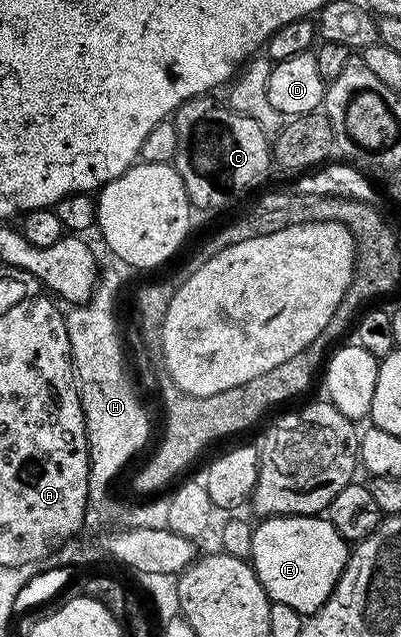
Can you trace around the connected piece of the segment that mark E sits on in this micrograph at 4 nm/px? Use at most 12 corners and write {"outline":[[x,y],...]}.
{"outline":[[331,521],[258,535],[272,602],[310,620],[336,601],[353,547]]}

